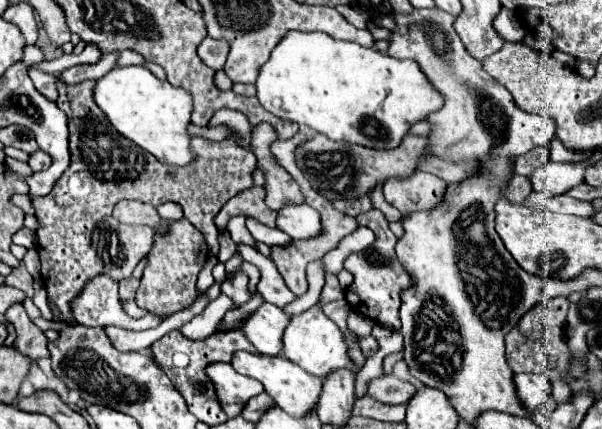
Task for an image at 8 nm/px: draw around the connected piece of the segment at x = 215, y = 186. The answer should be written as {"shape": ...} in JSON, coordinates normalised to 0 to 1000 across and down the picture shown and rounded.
{"shape":[[[96,189],[100,221],[93,245],[113,273],[123,375],[76,459],[60,459],[53,469],[60,510],[66,520],[60,538],[60,576],[70,608],[70,650],[83,702],[110,739],[120,739],[113,725],[116,702],[140,674],[143,655],[166,636],[176,636],[193,655],[216,646],[223,622],[252,576],[252,529],[179,520],[196,469],[229,464],[252,478],[276,469],[296,473],[306,492],[306,506],[342,552],[349,594],[359,599],[365,571],[355,506],[379,464],[422,431],[419,403],[425,394],[422,357],[395,343],[389,315],[369,333],[349,333],[336,319],[322,319],[319,347],[326,357],[326,375],[312,389],[266,380],[246,352],[233,347],[226,333],[213,329],[193,310],[193,301],[186,301],[169,254],[156,240],[153,207],[156,189],[140,189],[133,198],[110,198]]]}

